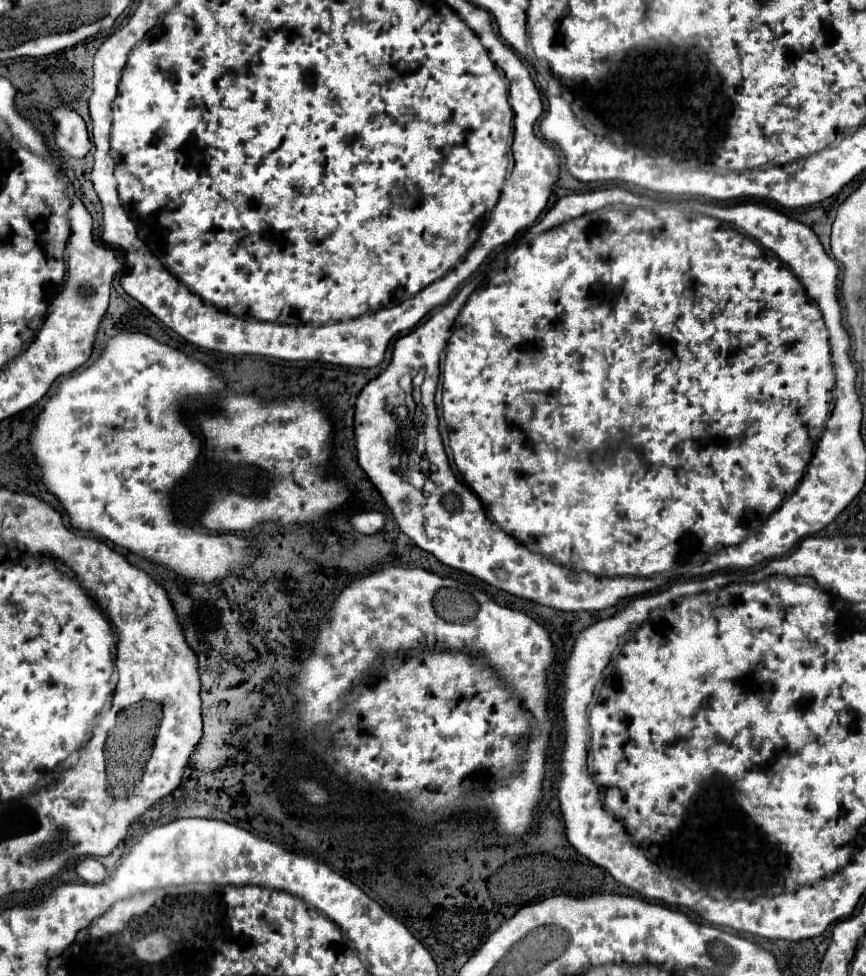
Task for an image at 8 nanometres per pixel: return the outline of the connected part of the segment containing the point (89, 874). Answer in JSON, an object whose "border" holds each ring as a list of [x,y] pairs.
{"border":[[[93,857],[81,859],[81,861],[77,863],[75,871],[77,871],[77,875],[79,875],[83,881],[87,881],[87,883],[101,883],[101,881],[105,881],[105,877],[107,877],[107,869],[105,869],[97,859],[93,859]]]}

